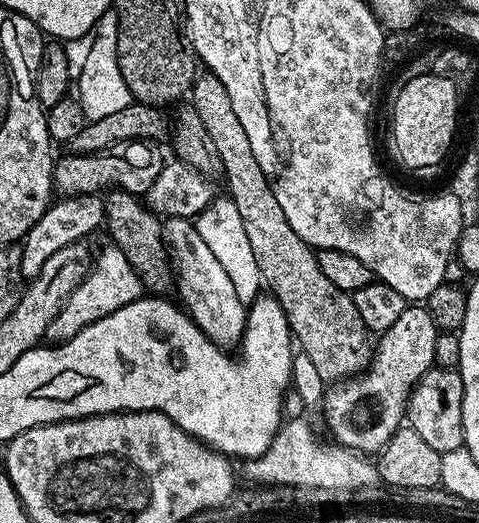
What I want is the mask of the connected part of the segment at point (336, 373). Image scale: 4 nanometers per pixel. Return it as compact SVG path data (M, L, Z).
M202 73L195 78L188 99L196 113L200 113L200 122L204 124L204 129L208 129L212 142L220 152L224 184L230 190L227 191L228 198L240 212L244 234L252 245L252 254L256 256L256 266L260 269L263 284L269 294L280 301L288 317L290 334L300 351L316 365L326 385L362 374L370 366L372 339L364 321L360 321L360 312L347 292L336 289L336 285L324 277L315 248L308 246L300 233L288 225L288 217L284 217L284 209L280 209L280 201L276 201L276 193L272 193L272 185L264 169L260 169L256 153L252 153L248 133L244 133L244 125L240 125L236 109L232 109L228 89L224 89L220 77Z

